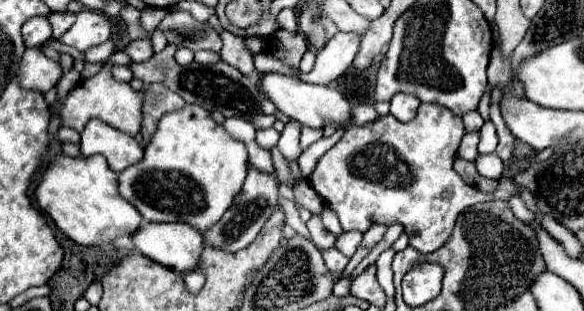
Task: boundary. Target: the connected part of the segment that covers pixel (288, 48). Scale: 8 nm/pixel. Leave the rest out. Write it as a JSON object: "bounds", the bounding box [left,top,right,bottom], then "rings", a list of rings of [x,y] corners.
{"bounds":[269,31,307,69],"rings":[[[275,31],[271,35],[271,45],[269,51],[277,55],[281,61],[291,65],[293,69],[299,69],[299,61],[303,53],[307,51],[307,41],[301,33],[285,33],[285,31]]]}

